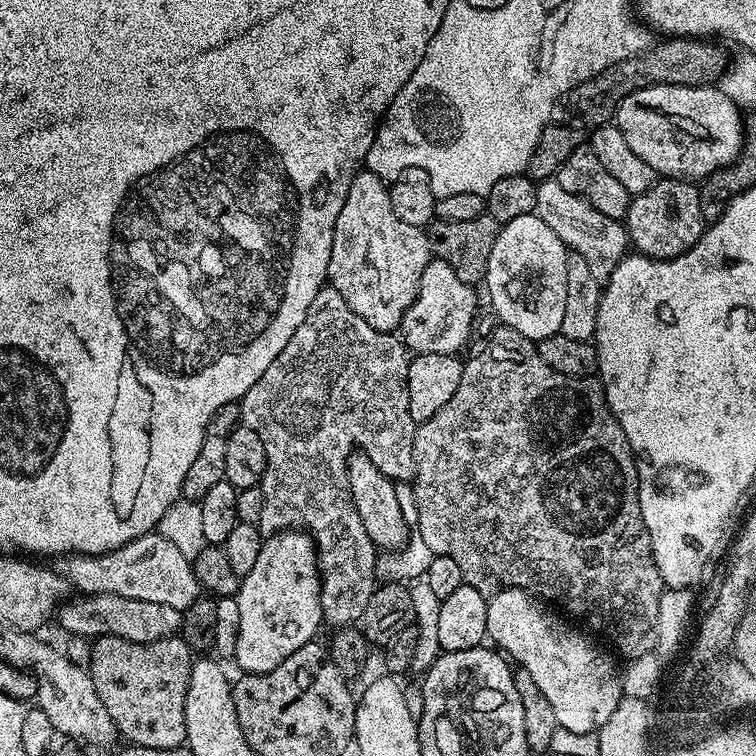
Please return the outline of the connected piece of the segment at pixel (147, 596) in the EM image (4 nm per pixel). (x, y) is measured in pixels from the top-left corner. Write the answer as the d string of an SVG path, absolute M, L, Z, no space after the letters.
M159 531L147 532L101 556L69 555L55 561L54 568L69 585L82 594L118 594L122 598L138 598L138 602L162 602L162 606L174 606L183 613L201 599L202 589L192 569L192 561L175 548L174 542L166 542Z

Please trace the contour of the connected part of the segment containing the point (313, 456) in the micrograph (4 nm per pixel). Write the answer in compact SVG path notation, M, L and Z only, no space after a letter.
M325 286L318 290L314 302L310 302L310 310L306 310L306 318L302 322L302 326L298 326L298 330L294 330L294 338L290 338L290 342L286 342L286 350L282 350L282 354L278 354L278 358L274 358L274 362L270 362L266 374L262 374L262 378L258 378L258 382L254 382L254 386L250 386L250 390L246 390L246 394L239 401L241 421L247 427L254 429L258 438L262 438L262 446L266 446L266 470L263 480L258 485L262 490L262 518L258 525L260 534L267 538L275 536L278 532L303 530L312 537L320 566L320 609L324 615L323 623L325 625L333 624L331 627L336 630L355 625L363 617L366 602L370 602L370 594L378 586L378 549L366 534L366 526L362 526L362 518L358 514L358 510L354 506L354 498L350 494L350 486L348 485L349 456L353 455L354 449L362 450L363 455L368 456L370 462L374 462L374 466L378 466L378 470L382 474L386 474L388 479L393 482L411 481L416 474L412 447L418 425L414 422L414 418L410 418L409 359L410 353L399 335L374 330L374 326L370 326L370 322L362 322L362 318L358 318L358 314L354 314L354 310L350 310L350 306L346 306L346 298L342 298L342 294L338 294L338 290Z

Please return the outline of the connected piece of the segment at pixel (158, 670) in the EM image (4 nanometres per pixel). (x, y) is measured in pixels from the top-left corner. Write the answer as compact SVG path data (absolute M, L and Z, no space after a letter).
M179 635L143 644L126 638L97 636L91 641L90 675L106 714L129 745L179 748L187 738L186 692L194 653Z

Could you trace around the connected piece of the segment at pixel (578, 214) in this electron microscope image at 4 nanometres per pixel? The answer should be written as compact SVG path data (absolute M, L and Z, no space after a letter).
M555 178L539 181L536 185L536 210L535 216L542 218L558 238L569 250L582 254L590 265L594 278L601 282L607 281L608 276L630 252L628 229L623 223L614 218L606 218L606 214L594 210L590 202L583 200L578 194L570 194Z

